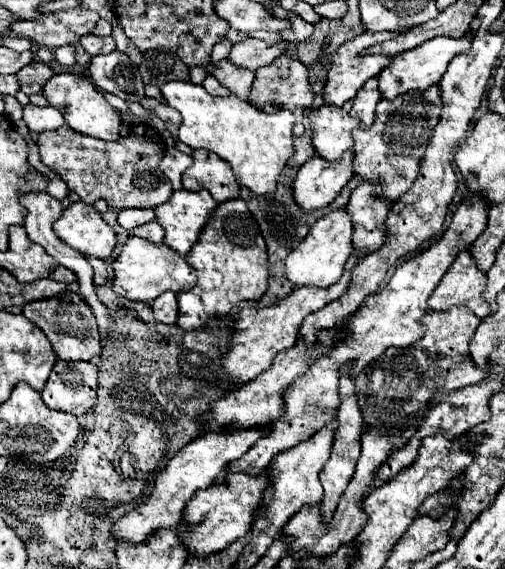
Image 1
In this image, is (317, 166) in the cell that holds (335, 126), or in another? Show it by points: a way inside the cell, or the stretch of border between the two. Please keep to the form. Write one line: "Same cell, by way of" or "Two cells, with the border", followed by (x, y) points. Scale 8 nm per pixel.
Two cells, with the border (317, 155), (324, 157), (324, 159), (334, 160), (338, 159), (338, 157), (340, 157), (340, 155), (342, 155), (344, 151), (353, 148)

